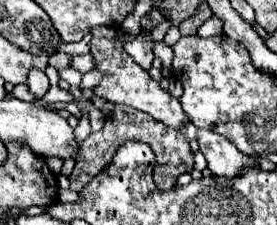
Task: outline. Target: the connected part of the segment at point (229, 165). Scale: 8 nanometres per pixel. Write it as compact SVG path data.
M198 130L198 146L214 176L238 178L244 168L258 168L252 156L242 154L232 142L212 130Z

